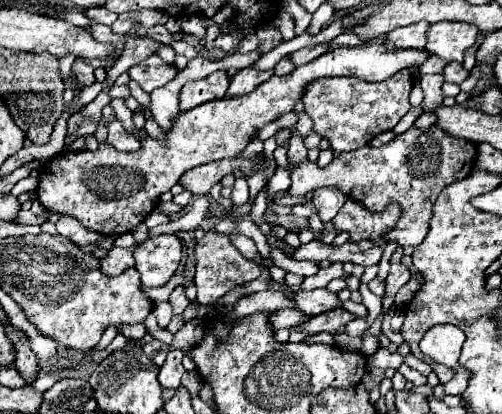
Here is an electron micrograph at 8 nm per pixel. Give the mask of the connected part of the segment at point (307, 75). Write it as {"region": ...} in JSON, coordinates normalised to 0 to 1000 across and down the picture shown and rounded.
{"region":[[[761,104],[661,118],[629,147],[590,162],[574,186],[542,181],[494,229],[426,239],[402,249],[402,258],[355,273],[343,292],[343,312],[327,316],[327,341],[303,331],[283,336],[283,355],[267,370],[243,370],[219,345],[199,345],[191,365],[135,365],[112,374],[80,403],[80,442],[72,457],[76,486],[96,510],[151,524],[171,553],[199,568],[263,563],[291,519],[311,505],[319,471],[339,461],[367,413],[446,379],[474,379],[514,312],[586,263],[586,249],[618,196],[669,181],[721,196],[765,196],[789,171],[837,162],[853,138],[857,128],[849,118],[773,123]]]}

